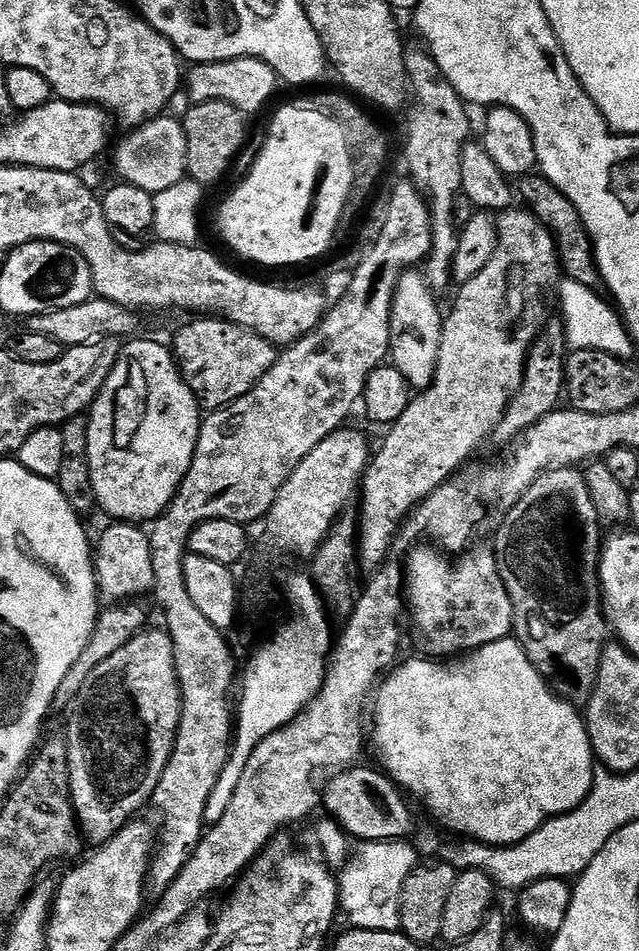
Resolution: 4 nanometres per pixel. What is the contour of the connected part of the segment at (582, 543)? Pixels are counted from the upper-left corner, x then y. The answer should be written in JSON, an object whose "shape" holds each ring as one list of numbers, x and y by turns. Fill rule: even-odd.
{"shape":[[579,467,551,468,549,472,543,472,541,476,526,490,511,510,503,513,500,529,496,532,496,565,498,574,502,574,502,582,510,594,510,602,514,606,514,638,524,648,524,652,530,658,530,662,540,672,540,675,548,681,548,687,561,696,567,704,586,706,590,702,590,694,594,694,594,682,598,682,598,666,604,653,606,637,610,629,605,621,602,611,602,593,600,591,600,553,602,551,602,535,600,528,602,522,594,510,594,502,590,502,590,490,586,486,586,478]]}

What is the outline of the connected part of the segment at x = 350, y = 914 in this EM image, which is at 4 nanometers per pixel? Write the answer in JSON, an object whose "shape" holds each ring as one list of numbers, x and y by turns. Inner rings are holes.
{"shape":[[367,841,361,843,343,865,338,876,341,911,352,928,397,931,400,926,402,884,420,862,409,841]]}

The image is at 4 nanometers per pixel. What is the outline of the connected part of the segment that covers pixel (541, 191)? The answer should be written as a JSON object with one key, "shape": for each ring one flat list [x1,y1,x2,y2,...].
{"shape":[[529,174,523,177,519,184,519,199,521,196,525,200,523,203,527,210,532,212,540,223,552,233,552,239,556,243,559,271,561,273,564,271,576,283,573,285,584,290,595,289,595,284,601,283,600,271,596,268,596,256,592,253,592,240,588,237,578,210,574,210,574,204,566,198,566,194,559,192,550,181,539,174]]}

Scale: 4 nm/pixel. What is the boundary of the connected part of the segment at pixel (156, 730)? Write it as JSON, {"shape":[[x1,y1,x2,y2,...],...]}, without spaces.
{"shape":[[149,627,147,630,137,632,130,638,130,646,122,650,122,660,128,660,128,666,134,668,134,694,138,700,144,700,144,720,148,722,150,736,152,736,152,768,148,780,142,784,140,792,130,798,130,814,135,817,143,813,144,803,147,805,154,793,166,766,172,757,174,742,180,725,180,683,174,662,174,646,167,631,159,627]]}

